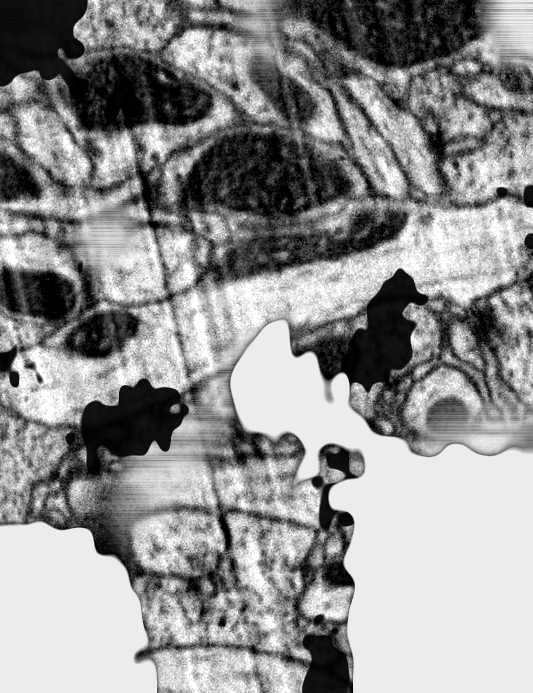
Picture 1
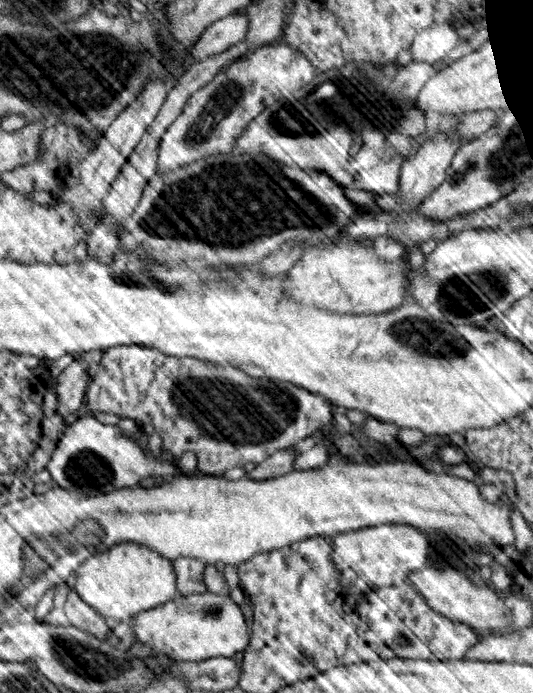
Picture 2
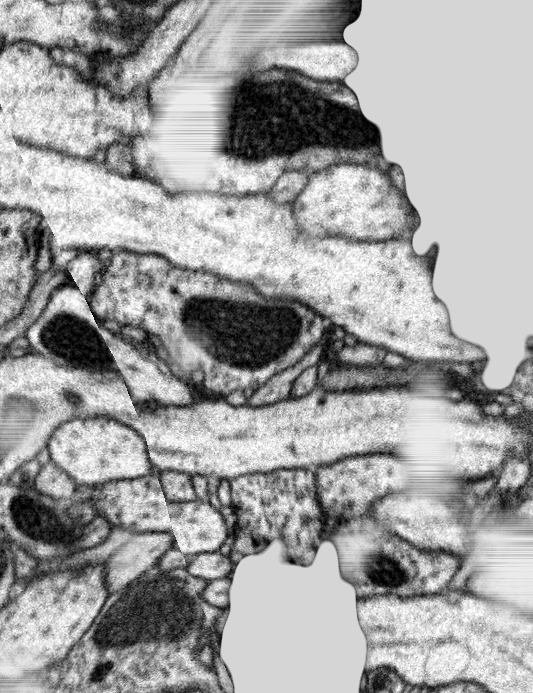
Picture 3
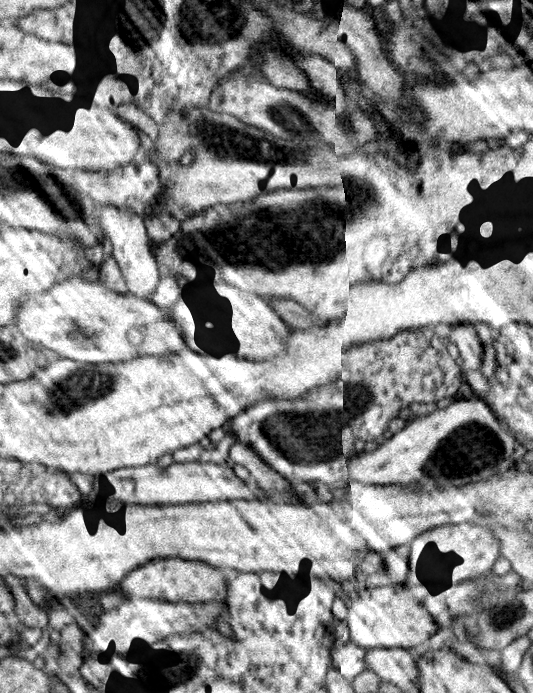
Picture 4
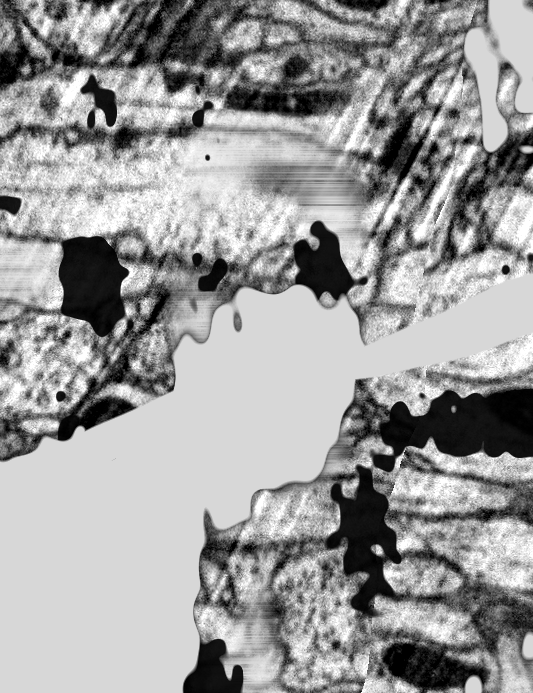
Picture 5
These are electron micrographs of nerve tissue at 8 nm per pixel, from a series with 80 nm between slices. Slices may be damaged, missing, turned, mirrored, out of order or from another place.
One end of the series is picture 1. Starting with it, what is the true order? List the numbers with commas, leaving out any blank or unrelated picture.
1, 2, 3, 4, 5

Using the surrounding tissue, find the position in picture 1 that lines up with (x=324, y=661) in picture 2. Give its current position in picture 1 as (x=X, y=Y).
(x=243, y=641)

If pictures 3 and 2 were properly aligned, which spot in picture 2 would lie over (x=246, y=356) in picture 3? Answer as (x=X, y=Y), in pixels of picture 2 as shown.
(x=243, y=430)

